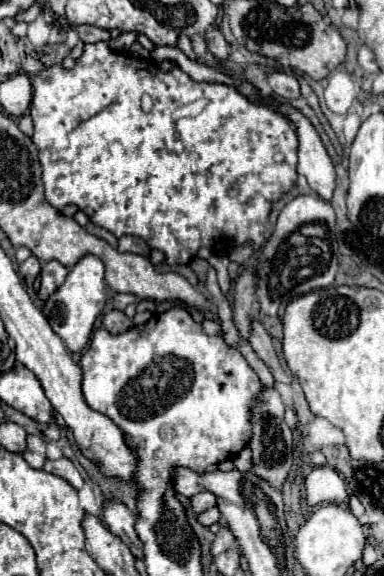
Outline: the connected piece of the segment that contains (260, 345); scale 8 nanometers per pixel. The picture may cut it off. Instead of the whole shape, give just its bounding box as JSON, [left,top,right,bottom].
[248,320,290,384]

